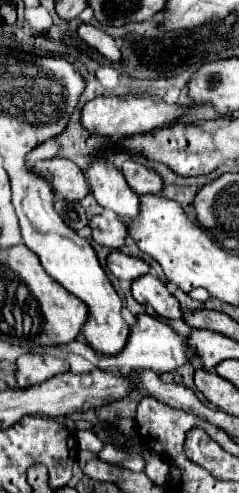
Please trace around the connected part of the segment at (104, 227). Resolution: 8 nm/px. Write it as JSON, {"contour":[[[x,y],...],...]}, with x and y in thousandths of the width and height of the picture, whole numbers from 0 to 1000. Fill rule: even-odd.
{"contour":[[[397,436],[372,448],[372,460],[381,460],[381,481],[389,481],[397,493],[464,501],[464,505],[515,501],[531,460],[498,448],[498,440],[481,440],[481,436]]]}

